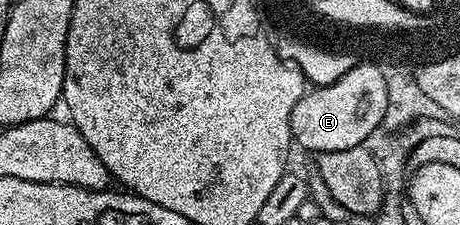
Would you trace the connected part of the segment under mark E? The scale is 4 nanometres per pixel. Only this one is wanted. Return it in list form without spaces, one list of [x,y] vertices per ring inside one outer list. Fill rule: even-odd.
[[[362,61],[353,66],[347,76],[339,76],[335,84],[313,86],[295,104],[291,112],[292,141],[314,155],[338,152],[365,143],[385,121],[387,108],[386,71],[372,61]]]

